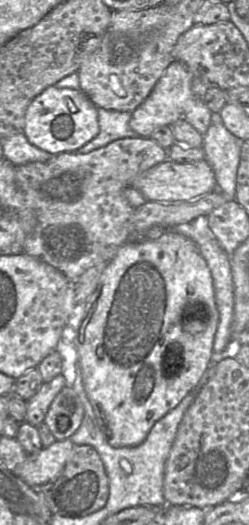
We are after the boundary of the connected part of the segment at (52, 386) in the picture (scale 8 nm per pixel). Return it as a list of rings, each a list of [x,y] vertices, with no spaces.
[[[61,373],[52,380],[43,382],[39,391],[26,401],[25,421],[32,426],[37,426],[44,421],[51,402],[65,385],[66,381]]]

